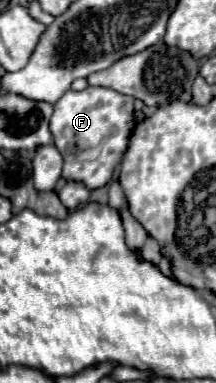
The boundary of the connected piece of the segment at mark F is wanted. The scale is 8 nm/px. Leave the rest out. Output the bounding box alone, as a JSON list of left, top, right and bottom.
[49,87,135,191]

